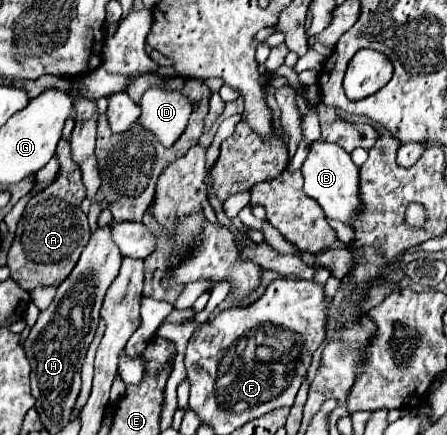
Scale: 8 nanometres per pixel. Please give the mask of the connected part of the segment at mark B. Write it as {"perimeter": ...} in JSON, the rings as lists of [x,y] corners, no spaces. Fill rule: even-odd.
{"perimeter":[[[328,141],[312,143],[310,153],[302,165],[302,175],[304,175],[306,195],[320,203],[326,217],[352,227],[352,221],[360,215],[362,199],[358,191],[358,167],[352,163],[350,155],[336,143]]]}

